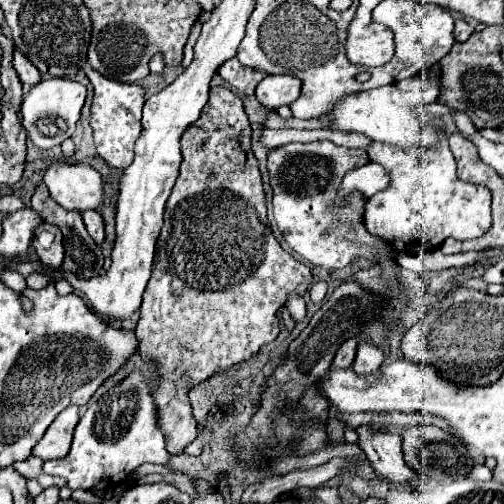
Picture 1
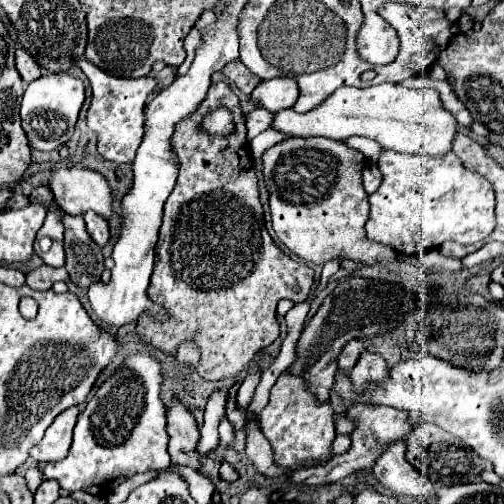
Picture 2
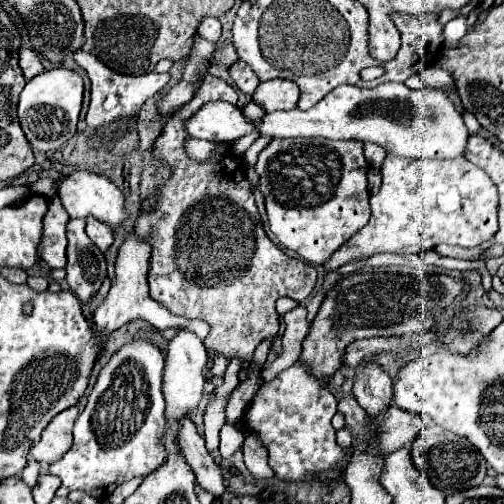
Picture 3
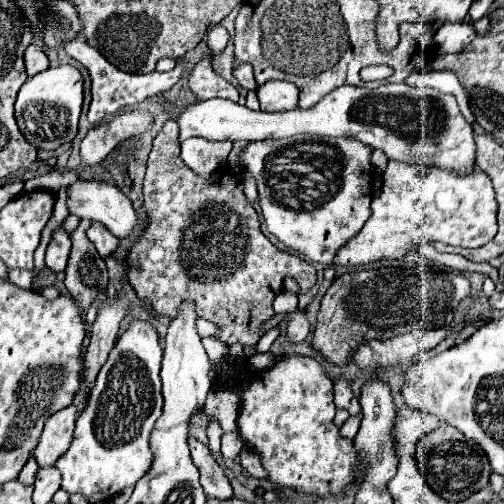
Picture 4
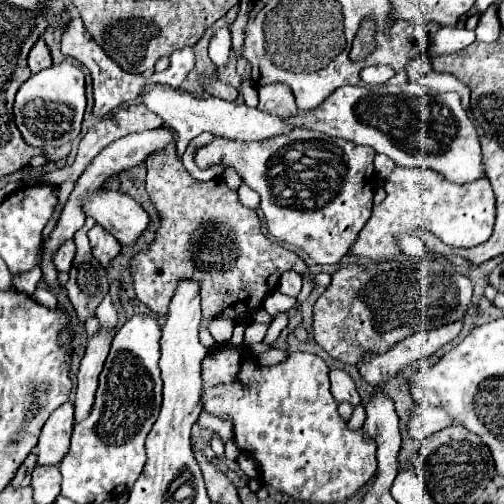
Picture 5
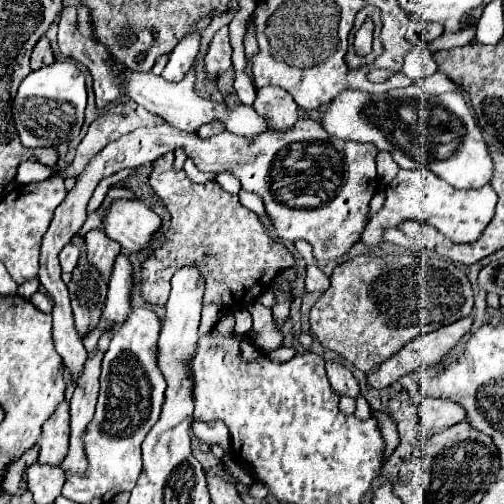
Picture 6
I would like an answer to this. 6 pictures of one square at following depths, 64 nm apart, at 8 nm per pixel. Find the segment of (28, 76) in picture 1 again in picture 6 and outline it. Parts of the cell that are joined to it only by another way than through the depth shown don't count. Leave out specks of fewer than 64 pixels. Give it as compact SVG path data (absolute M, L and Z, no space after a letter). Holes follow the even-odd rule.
M42 36L42 38L36 42L36 46L34 46L30 66L32 66L32 70L38 70L38 68L42 68L42 66L52 64L52 60L54 60L54 54L52 54L50 42L48 42L46 36Z

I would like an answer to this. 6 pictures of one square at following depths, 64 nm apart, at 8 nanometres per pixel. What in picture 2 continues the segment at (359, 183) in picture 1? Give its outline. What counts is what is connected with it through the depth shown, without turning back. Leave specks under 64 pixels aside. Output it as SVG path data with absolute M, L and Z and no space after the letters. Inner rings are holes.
M368 164L362 170L362 180L364 180L364 190L368 194L374 194L380 188L380 182L382 182L382 174L380 174L378 166L376 164Z

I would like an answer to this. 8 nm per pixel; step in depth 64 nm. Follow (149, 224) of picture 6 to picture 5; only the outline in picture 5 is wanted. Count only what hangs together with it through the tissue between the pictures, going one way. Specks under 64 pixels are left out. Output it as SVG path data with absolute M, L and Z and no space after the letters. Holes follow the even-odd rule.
M98 190L84 202L86 216L92 216L122 246L132 246L150 224L150 214L120 190Z

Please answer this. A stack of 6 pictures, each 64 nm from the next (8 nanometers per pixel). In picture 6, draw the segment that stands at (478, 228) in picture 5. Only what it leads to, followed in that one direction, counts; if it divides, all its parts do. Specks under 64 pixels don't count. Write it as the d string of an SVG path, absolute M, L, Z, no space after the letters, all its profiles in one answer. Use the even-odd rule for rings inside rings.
M428 168L420 170L400 170L398 176L386 188L386 202L378 214L370 220L366 230L362 232L362 242L374 246L382 240L384 228L396 228L402 220L420 220L424 224L432 224L448 238L456 242L474 242L486 224L492 220L496 208L496 192L492 186L482 186L478 190L456 190L448 182L440 180Z

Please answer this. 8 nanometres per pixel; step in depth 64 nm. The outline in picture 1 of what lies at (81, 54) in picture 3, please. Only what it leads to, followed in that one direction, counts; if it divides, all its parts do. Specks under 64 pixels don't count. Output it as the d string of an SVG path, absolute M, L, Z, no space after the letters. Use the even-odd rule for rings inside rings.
M88 64L82 66L86 72L88 80L94 86L94 102L90 108L90 126L94 130L94 144L98 154L114 168L126 168L134 160L134 144L140 138L142 126L142 106L144 106L144 94L146 88L142 84L124 84L124 82L114 82L104 78L100 72L92 70Z

